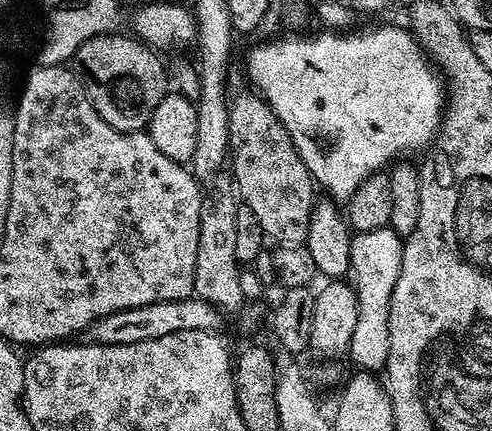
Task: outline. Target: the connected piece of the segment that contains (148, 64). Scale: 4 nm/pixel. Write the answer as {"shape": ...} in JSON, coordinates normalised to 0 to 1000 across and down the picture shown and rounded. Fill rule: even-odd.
{"shape":[[[246,79],[195,81],[185,95],[173,95],[161,104],[152,146],[183,234],[217,290],[244,304],[295,304],[307,262],[315,262],[323,234],[346,209],[348,183],[341,172],[335,176],[329,130],[313,111],[268,79]]]}

